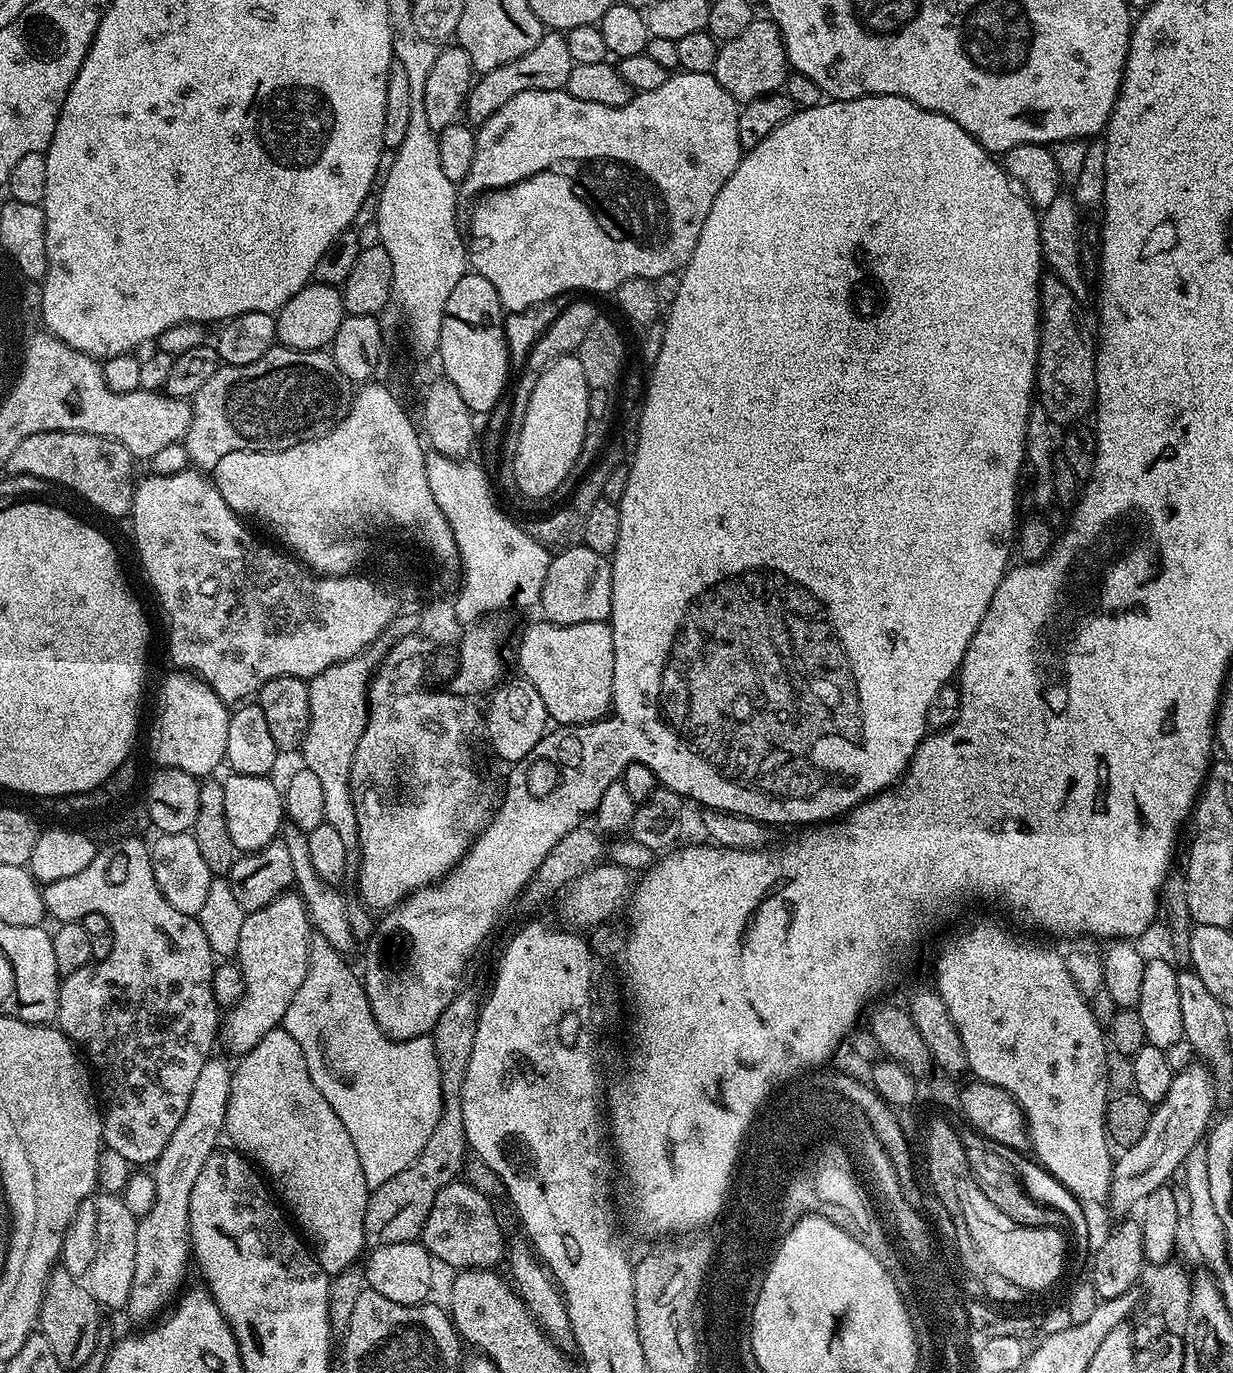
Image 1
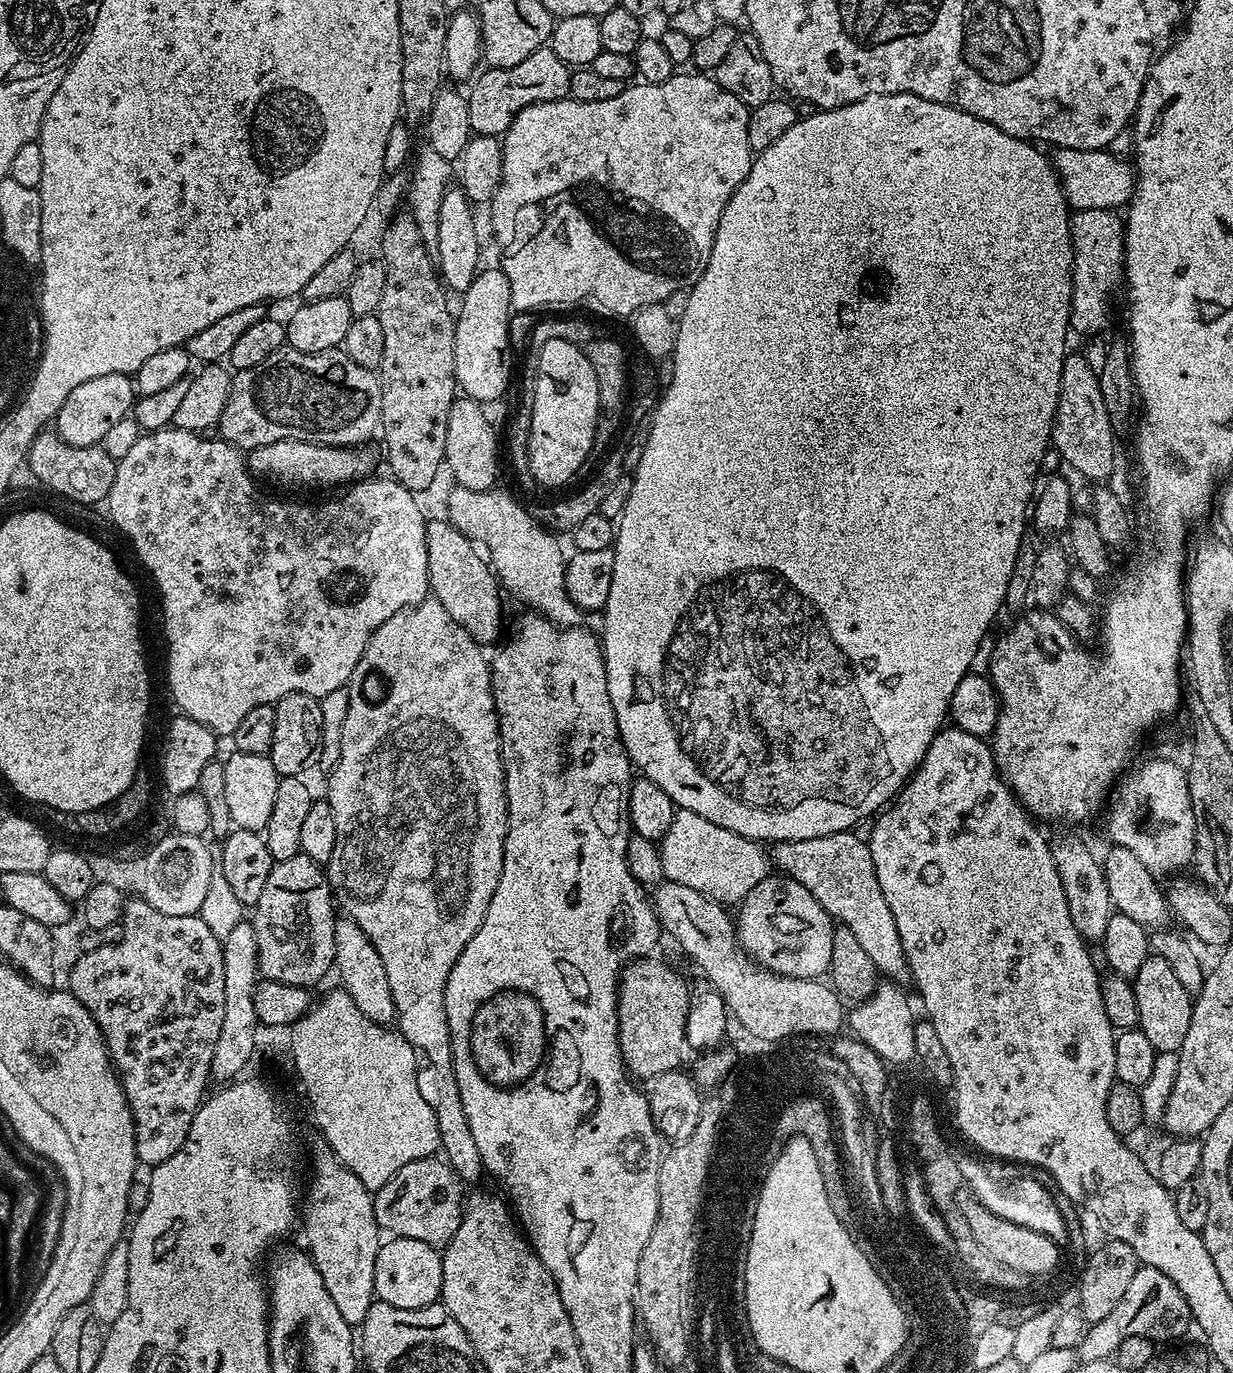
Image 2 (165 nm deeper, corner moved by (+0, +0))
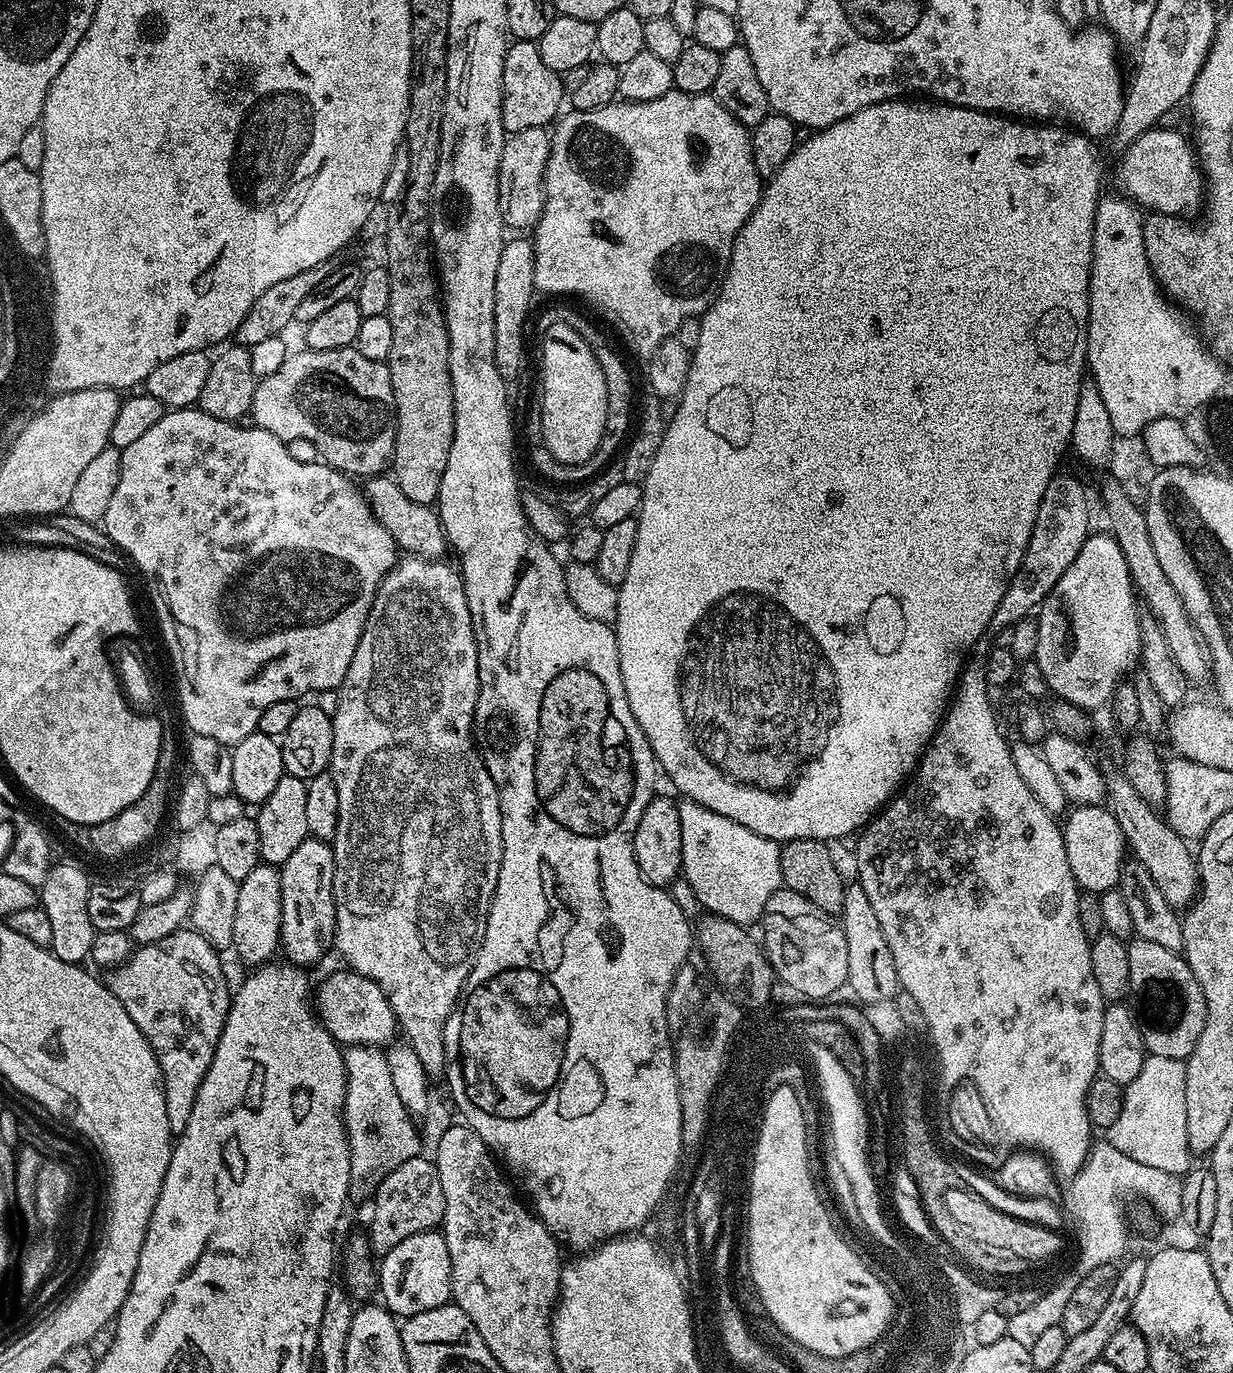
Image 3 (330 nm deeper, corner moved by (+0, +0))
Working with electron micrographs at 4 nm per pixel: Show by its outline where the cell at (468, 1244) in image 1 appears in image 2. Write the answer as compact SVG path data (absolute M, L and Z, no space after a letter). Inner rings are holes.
M427 1156L406 1162L406 1166L402 1166L402 1170L398 1170L386 1186L380 1187L373 1195L375 1220L393 1237L414 1238L414 1242L426 1242L432 1248L443 1250L460 1226L465 1199L465 1185L448 1161Z

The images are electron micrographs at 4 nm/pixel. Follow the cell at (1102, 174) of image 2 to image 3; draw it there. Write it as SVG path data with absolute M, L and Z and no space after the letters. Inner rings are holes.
M1155 126L1145 133L1142 133L1136 141L1128 148L1123 149L1120 165L1116 168L1116 184L1121 193L1127 199L1135 202L1141 209L1153 208L1164 216L1180 216L1181 214L1192 212L1201 207L1202 201L1206 196L1206 181L1204 173L1200 167L1198 153L1194 147L1193 141L1188 140L1180 132L1175 132L1172 128L1162 128Z

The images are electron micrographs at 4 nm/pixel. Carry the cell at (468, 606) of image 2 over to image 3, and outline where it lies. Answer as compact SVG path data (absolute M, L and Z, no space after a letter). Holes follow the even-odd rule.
M388 474L371 477L365 484L368 485L363 485L362 491L368 505L372 507L374 518L378 518L382 526L386 526L390 538L394 538L397 549L414 556L423 556L426 560L441 559L445 555L443 552L449 551L448 542L444 538L444 528L440 524L435 507L410 502L410 498L402 494L395 478Z

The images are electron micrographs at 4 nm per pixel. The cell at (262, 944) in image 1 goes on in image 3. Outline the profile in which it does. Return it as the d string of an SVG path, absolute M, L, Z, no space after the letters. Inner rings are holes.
M327 840L302 842L280 868L282 886L282 922L280 923L280 948L285 952L287 963L297 966L316 964L336 938L336 899L332 893L334 882L334 854Z

